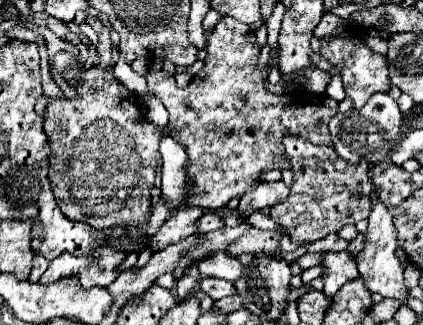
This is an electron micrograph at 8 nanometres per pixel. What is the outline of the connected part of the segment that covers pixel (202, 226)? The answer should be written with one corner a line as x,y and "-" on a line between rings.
205,213
199,221
199,231
201,233
207,233
207,231
215,231
215,229
221,229
225,223
223,223
223,217
219,217
217,213

